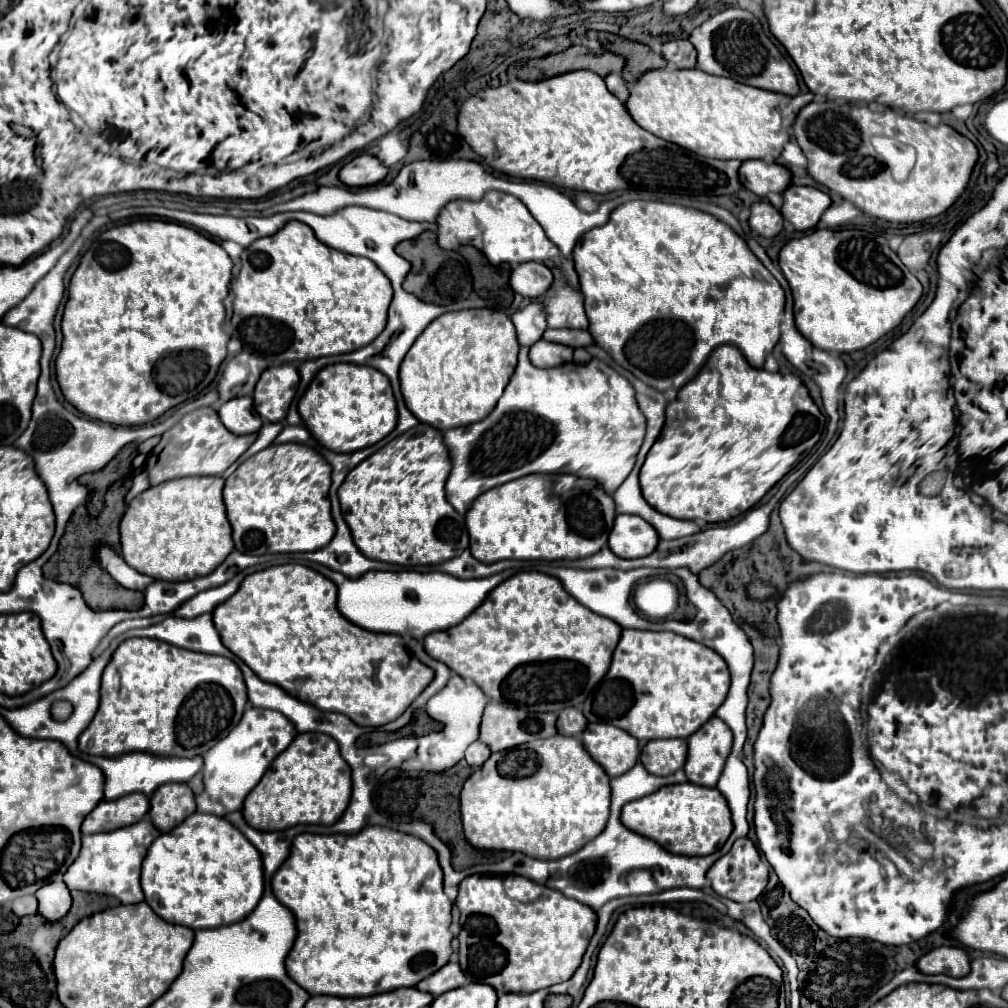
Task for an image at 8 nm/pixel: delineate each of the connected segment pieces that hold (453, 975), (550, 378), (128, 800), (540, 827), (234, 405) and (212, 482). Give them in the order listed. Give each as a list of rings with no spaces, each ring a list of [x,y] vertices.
[[[448,962],[446,966],[442,966],[442,970],[424,978],[416,988],[422,990],[422,992],[430,992],[436,998],[436,996],[440,996],[448,990],[454,990],[454,988],[462,986],[464,982],[466,982],[466,978],[464,978],[458,962]]]
[[[521,347],[516,372],[498,406],[480,422],[444,432],[444,444],[452,460],[452,472],[446,480],[446,500],[450,498],[448,502],[458,514],[466,514],[474,498],[482,492],[528,474],[576,474],[580,478],[594,478],[606,494],[614,494],[634,468],[644,432],[646,418],[638,408],[634,388],[616,370],[598,360],[586,366],[556,366],[544,370],[532,366],[529,347]]]
[[[128,794],[118,800],[102,800],[82,822],[84,834],[110,832],[130,826],[148,814],[150,800],[144,794]]]
[[[556,734],[546,740],[516,746],[512,750],[494,752],[464,784],[460,792],[460,812],[466,842],[482,850],[522,852],[532,858],[556,860],[580,850],[598,836],[608,820],[610,778],[572,736]]]
[[[240,396],[232,398],[230,402],[222,404],[218,410],[222,424],[232,432],[232,434],[254,434],[260,430],[262,420],[258,412],[254,410],[252,396]]]
[[[190,476],[162,482],[140,492],[120,522],[122,558],[140,574],[158,580],[192,580],[206,576],[232,552],[232,528],[222,502],[224,478]]]

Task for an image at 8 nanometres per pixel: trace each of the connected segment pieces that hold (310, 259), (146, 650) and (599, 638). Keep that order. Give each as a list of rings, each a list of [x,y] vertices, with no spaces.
[[[290,220],[280,232],[276,232],[274,236],[266,236],[266,238],[258,238],[254,244],[250,244],[244,252],[242,252],[242,270],[240,274],[234,278],[232,282],[232,292],[234,292],[234,314],[230,318],[232,326],[234,326],[234,334],[242,340],[244,350],[250,350],[254,354],[260,354],[264,358],[278,358],[278,362],[294,362],[294,360],[314,360],[320,356],[334,356],[334,354],[346,354],[352,350],[358,350],[366,344],[370,344],[374,340],[374,336],[378,336],[378,332],[384,330],[386,324],[386,312],[392,300],[392,286],[390,280],[366,258],[360,256],[350,256],[344,252],[338,252],[326,244],[322,244],[310,226],[298,222],[298,220]]]
[[[130,638],[116,648],[112,660],[104,668],[100,694],[100,708],[78,738],[78,750],[92,756],[120,756],[126,752],[182,758],[204,756],[218,740],[230,734],[248,704],[242,672],[230,658],[184,650],[150,638]]]
[[[518,572],[498,584],[462,624],[426,636],[424,648],[458,676],[478,684],[494,704],[514,704],[510,708],[526,708],[526,712],[560,712],[572,704],[580,706],[596,688],[610,668],[620,632],[622,628],[614,620],[598,616],[576,602],[558,578],[542,572]]]

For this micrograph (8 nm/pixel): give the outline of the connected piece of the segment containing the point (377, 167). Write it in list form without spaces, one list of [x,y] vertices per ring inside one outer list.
[[[358,154],[348,164],[342,166],[338,178],[346,186],[372,186],[384,180],[386,174],[388,174],[388,168],[376,156]]]

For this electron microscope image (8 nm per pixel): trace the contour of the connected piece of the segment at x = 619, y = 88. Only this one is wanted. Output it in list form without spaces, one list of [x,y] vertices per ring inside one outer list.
[[[608,74],[608,76],[604,78],[604,82],[606,82],[608,90],[610,90],[616,98],[620,98],[622,102],[626,100],[626,96],[628,96],[628,88],[626,88],[626,82],[622,80],[620,74]]]

